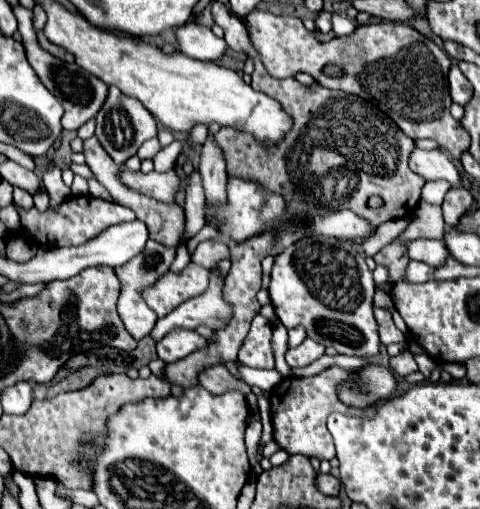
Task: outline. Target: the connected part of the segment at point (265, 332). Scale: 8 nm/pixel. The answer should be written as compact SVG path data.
M256 314L253 318L252 328L240 346L238 362L252 368L274 368L274 356L270 348L270 322L266 322L264 316Z

